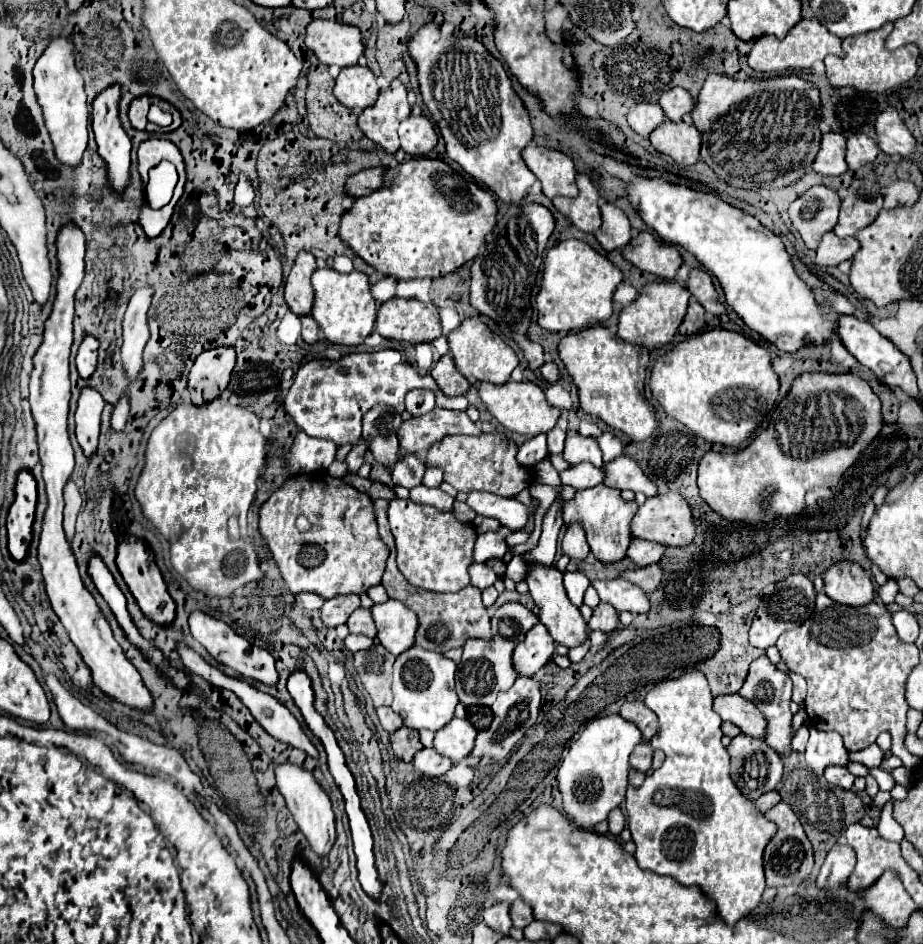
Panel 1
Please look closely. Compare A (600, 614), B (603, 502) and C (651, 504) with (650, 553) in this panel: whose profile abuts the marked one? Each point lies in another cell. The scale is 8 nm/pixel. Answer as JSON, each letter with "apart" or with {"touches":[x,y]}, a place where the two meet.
{"A":"apart","B":{"touches":[629,546]},"C":{"touches":[649,539]}}

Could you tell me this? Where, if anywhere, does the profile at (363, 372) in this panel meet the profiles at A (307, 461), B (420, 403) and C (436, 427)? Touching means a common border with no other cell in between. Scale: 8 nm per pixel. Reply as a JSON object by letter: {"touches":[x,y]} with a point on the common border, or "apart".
{"A":{"touches":[320,437]},"B":{"touches":[420,388]},"C":{"touches":[450,408]}}

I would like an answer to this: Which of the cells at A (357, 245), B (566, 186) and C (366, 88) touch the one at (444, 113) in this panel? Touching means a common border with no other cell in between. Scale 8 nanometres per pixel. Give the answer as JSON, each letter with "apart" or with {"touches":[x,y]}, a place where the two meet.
{"A":{"touches":[484,188]},"B":{"touches":[525,162]},"C":"apart"}

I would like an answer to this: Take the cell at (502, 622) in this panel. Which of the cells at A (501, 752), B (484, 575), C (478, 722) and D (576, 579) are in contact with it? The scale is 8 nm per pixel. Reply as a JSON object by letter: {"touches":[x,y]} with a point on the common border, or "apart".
{"A":{"touches":[504,691]},"B":"apart","C":{"touches":[479,705]},"D":"apart"}

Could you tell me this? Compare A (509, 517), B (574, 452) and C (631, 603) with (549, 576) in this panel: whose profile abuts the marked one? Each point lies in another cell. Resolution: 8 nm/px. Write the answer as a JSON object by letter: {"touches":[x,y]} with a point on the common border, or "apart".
{"A":"apart","B":"apart","C":"apart"}

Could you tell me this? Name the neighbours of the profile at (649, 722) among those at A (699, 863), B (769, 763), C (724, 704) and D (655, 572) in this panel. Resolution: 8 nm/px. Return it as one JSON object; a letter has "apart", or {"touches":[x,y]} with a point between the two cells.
{"A":{"touches":[656,718]},"B":"apart","C":"apart","D":"apart"}

